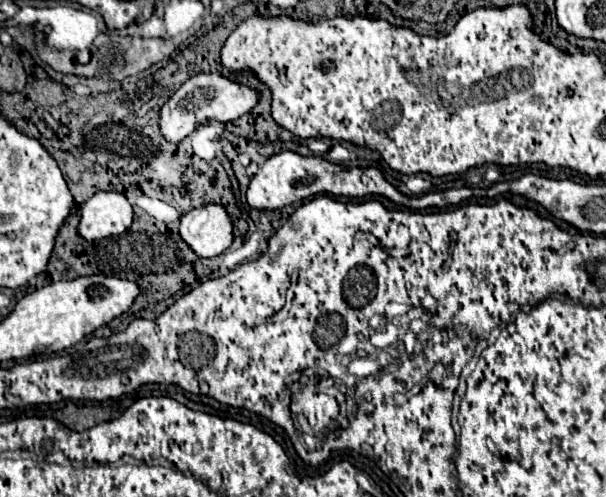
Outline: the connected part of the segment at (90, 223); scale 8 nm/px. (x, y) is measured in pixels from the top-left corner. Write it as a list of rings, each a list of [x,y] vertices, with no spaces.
[[[98,191],[80,209],[78,235],[96,241],[124,233],[132,225],[132,205],[122,193]]]

